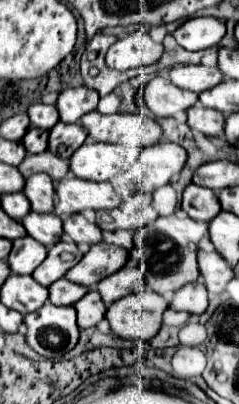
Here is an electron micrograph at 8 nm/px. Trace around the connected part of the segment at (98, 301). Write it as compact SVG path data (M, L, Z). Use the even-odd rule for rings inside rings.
M92 288L82 300L78 300L74 304L74 308L78 312L78 326L82 330L96 326L106 314L106 304L102 302L102 298L100 298L96 288Z

